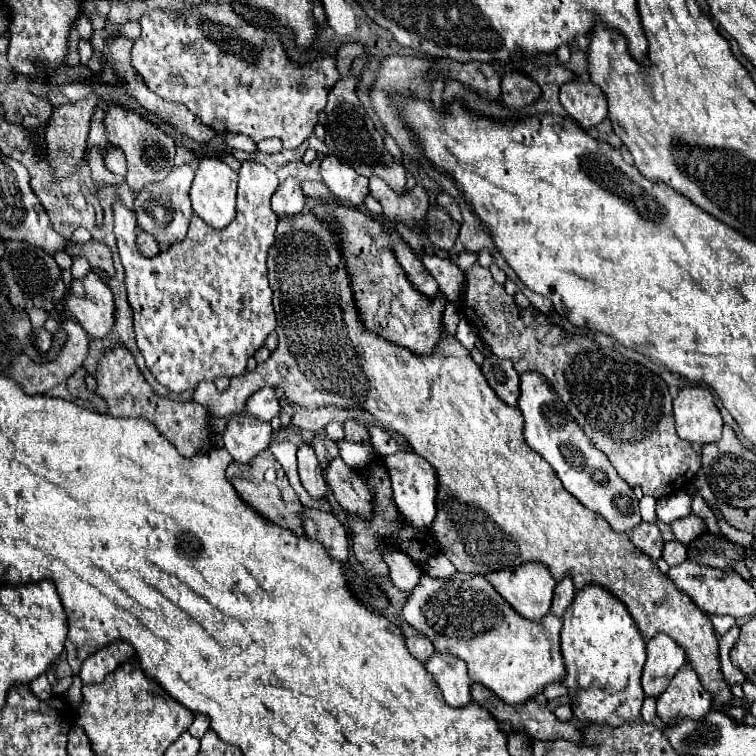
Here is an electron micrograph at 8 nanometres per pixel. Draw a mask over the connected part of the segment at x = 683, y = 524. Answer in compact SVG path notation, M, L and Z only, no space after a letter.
M687 515L683 519L677 519L671 523L673 527L673 533L675 533L675 539L681 541L681 543L691 543L693 539L697 539L699 535L703 535L707 531L707 525L705 521L701 521L701 517L697 515Z

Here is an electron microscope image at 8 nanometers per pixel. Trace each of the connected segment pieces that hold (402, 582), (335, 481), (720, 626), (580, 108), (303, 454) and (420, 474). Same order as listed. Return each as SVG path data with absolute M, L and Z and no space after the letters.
M381 543L379 547L381 547L383 561L389 567L389 575L393 579L393 583L403 591L411 591L419 583L419 579L423 575L421 567L407 553L403 553L401 549L397 549L393 545Z
M341 457L331 459L329 469L325 471L327 483L333 491L335 501L361 519L373 519L373 493L367 487L367 481L357 475L349 465L343 463Z
M713 615L713 617L709 617L711 619L711 623L713 623L713 627L715 627L715 633L721 637L721 635L725 635L733 625L735 625L735 619L733 617L719 617L719 615Z
M569 81L561 87L561 105L583 127L595 127L607 117L607 99L593 81Z
M301 443L297 449L297 465L299 465L299 477L303 487L313 495L313 497L325 497L327 495L327 485L323 479L323 471L319 467L315 449L311 443Z
M399 451L395 455L387 455L383 457L385 469L389 473L391 479L391 487L393 487L393 501L397 505L399 515L409 521L409 525L413 525L415 529L429 529L433 519L435 519L435 493L437 493L437 479L435 479L435 471L433 467L417 457L415 453L409 451Z

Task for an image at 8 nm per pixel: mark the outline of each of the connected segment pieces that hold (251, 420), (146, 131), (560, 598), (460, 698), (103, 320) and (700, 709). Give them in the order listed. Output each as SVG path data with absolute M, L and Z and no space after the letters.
M233 413L227 419L223 431L223 443L235 461L249 463L249 459L267 449L271 435L273 435L271 423L261 421L253 415Z
M109 103L103 115L105 123L105 133L107 133L107 143L111 147L117 147L123 151L125 161L127 161L127 183L129 187L137 193L141 187L165 179L169 171L173 169L173 157L175 157L175 141L171 135L167 135L161 127L157 127L153 121L147 117L119 105L119 103Z
M565 575L565 577L557 583L557 587L555 587L551 613L561 617L561 615L565 613L565 609L571 605L573 597L575 597L575 587L573 587L573 581L571 581L571 577L569 577L569 575Z
M435 651L427 661L425 661L427 673L433 675L435 685L441 689L443 699L453 705L461 707L471 701L471 679L467 675L465 661L451 653L439 653Z
M89 271L83 279L73 279L65 293L65 309L59 321L65 321L65 313L71 313L81 327L95 339L111 333L113 327L113 293L111 289Z
M685 663L667 689L657 697L657 717L665 723L675 723L677 719L703 719L711 709L711 693L705 691L697 673L689 663Z

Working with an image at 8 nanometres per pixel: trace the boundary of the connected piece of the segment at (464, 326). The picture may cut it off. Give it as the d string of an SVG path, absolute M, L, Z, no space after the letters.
M461 317L455 337L463 343L463 347L465 347L465 349L469 349L469 351L471 351L471 349L475 347L475 341L477 341L477 331L475 331L475 327L469 323L469 319L467 319L467 317Z

